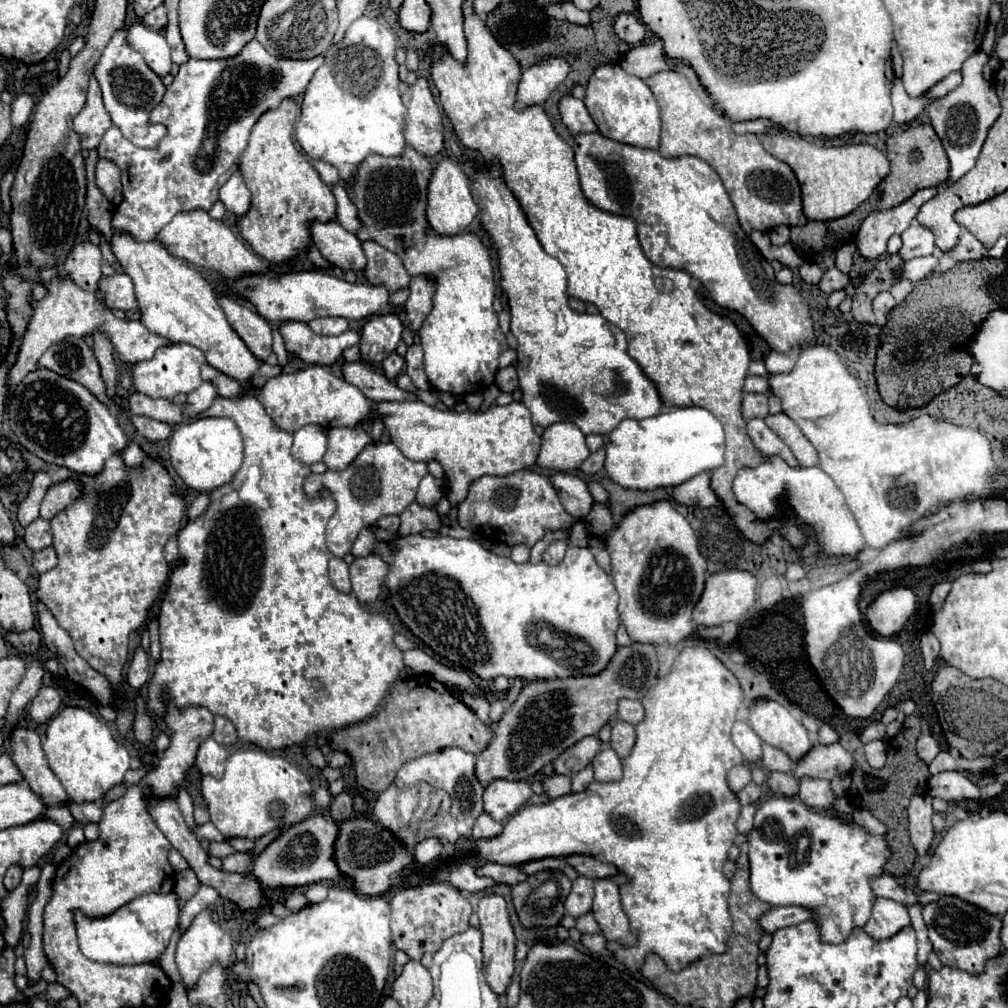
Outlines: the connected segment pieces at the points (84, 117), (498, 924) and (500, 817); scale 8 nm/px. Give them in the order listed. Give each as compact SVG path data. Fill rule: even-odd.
M94 75L90 77L90 87L88 87L88 99L84 109L76 115L74 119L74 131L80 135L80 143L84 151L96 149L102 135L112 127L112 119L108 111L104 109L102 103L102 93L98 87L98 81Z
M484 895L480 899L478 907L480 917L480 931L482 931L482 953L484 953L484 977L490 989L496 995L506 995L506 989L514 977L514 951L516 951L516 939L510 925L506 901L500 895Z
M496 779L484 791L484 811L496 821L504 821L518 811L532 797L532 789L526 781Z

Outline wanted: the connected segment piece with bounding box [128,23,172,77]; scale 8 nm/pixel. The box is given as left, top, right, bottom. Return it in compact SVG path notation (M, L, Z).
M136 23L128 29L130 45L140 51L148 63L148 67L158 75L166 77L170 73L170 45L160 31L154 31L142 23Z

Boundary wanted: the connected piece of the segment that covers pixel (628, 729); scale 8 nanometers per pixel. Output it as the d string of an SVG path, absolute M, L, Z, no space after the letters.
M616 721L614 727L612 727L612 741L610 741L610 747L618 753L620 759L628 757L628 753L632 751L636 743L636 729L634 725L626 723L626 721Z

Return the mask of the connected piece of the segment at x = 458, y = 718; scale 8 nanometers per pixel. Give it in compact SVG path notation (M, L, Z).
M416 675L414 679L400 679L396 683L392 693L386 697L386 707L380 709L380 713L376 717L370 717L370 719L358 723L354 727L346 727L346 729L334 733L332 735L332 747L336 751L348 751L350 753L350 757L354 759L356 781L362 787L366 787L368 791L374 791L374 793L382 793L390 787L398 769L406 761L412 761L412 759L422 757L426 753L434 753L434 751L444 749L444 747L460 747L468 753L482 753L488 747L492 733L494 733L492 727L484 725L472 709L468 709L462 701L458 701L454 693L450 693L450 689L446 685L442 685L434 677Z

